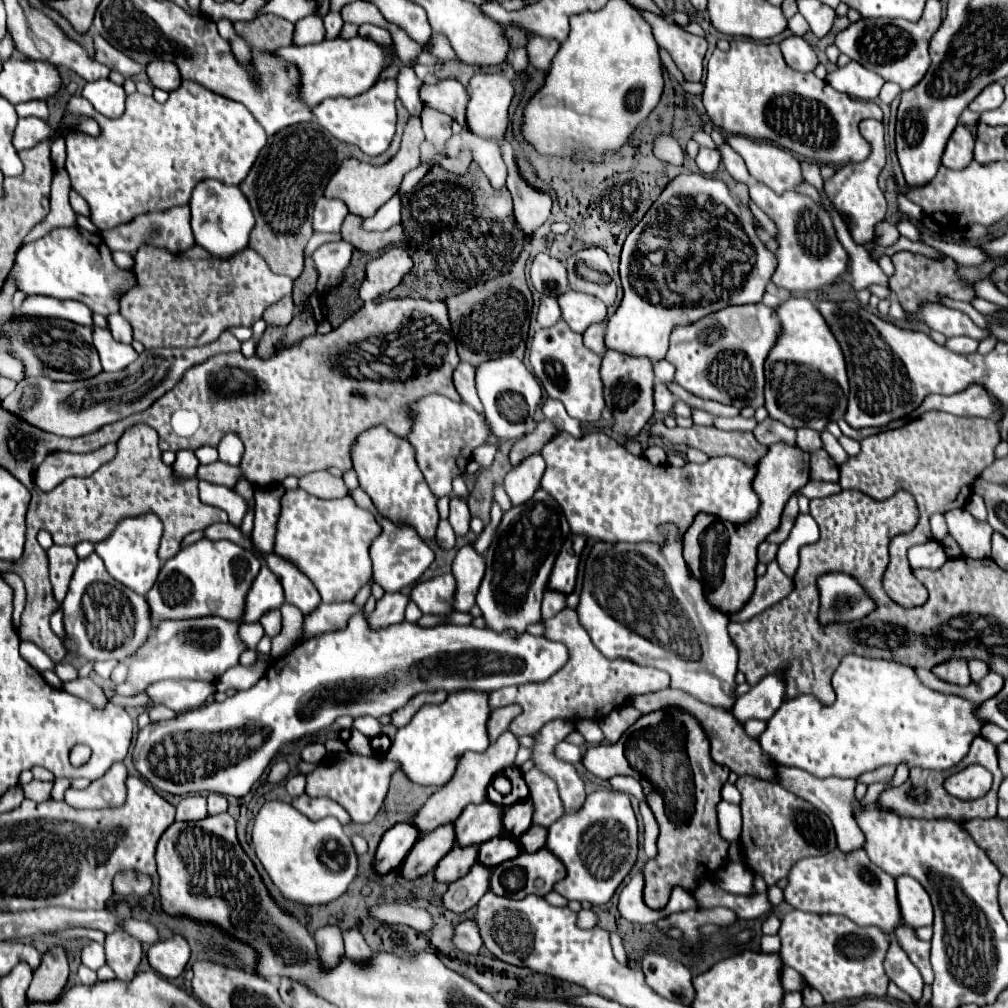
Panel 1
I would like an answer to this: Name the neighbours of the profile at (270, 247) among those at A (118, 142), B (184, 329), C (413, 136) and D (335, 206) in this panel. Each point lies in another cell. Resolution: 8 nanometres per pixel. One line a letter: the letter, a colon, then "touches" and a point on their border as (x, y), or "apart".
A: touches (255, 161)
B: touches (269, 265)
C: touches (333, 173)
D: touches (312, 213)

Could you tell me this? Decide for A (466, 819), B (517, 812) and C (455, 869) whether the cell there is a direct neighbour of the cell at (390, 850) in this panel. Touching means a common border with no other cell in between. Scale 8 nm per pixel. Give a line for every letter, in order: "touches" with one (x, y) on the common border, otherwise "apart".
A: apart
B: apart
C: apart

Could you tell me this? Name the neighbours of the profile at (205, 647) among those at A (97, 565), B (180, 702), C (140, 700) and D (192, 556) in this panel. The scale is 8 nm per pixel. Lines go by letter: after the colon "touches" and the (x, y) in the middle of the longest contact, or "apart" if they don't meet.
A: touches (139, 647)
B: touches (179, 679)
C: touches (127, 696)
D: touches (199, 617)

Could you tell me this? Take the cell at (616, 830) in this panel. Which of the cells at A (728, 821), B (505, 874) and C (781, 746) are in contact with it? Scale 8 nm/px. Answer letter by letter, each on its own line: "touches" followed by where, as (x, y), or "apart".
A: apart
B: touches (561, 862)
C: apart

